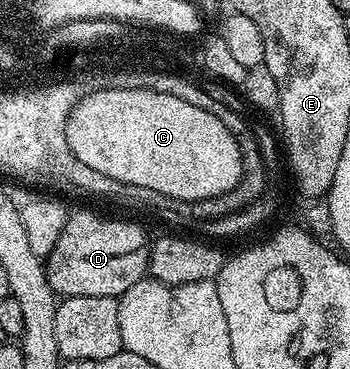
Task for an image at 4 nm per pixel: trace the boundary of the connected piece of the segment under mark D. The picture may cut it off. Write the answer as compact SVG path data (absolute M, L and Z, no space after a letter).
M75 213L68 216L65 231L57 247L45 258L47 278L60 297L101 295L120 298L129 287L144 280L149 269L151 245L147 233L135 221L102 217L99 213Z

